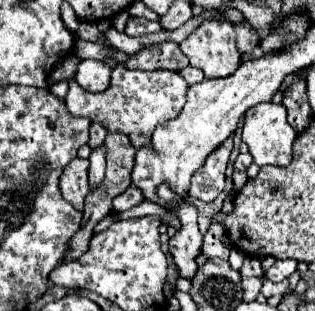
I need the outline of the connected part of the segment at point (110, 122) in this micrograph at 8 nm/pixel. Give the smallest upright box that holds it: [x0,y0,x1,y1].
[66,64,188,150]

